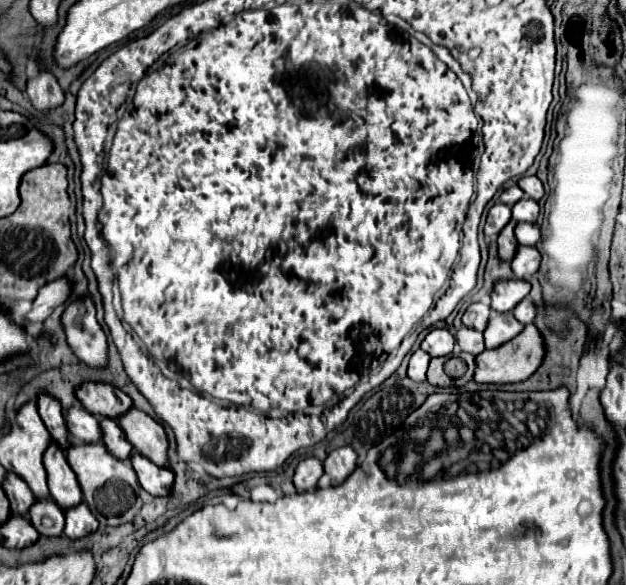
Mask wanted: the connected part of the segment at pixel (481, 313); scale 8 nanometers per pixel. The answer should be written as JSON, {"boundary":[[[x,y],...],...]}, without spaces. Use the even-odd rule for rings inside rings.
{"boundary":[[[471,303],[463,315],[463,325],[465,327],[471,327],[471,329],[477,329],[477,331],[483,331],[487,321],[489,321],[489,313],[491,309],[483,303]]]}

